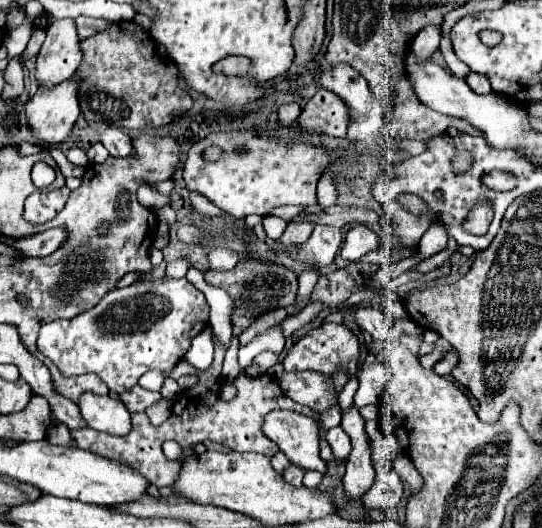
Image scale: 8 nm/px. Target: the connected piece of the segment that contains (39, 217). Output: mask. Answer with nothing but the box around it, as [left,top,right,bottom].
[24,186,71,224]

